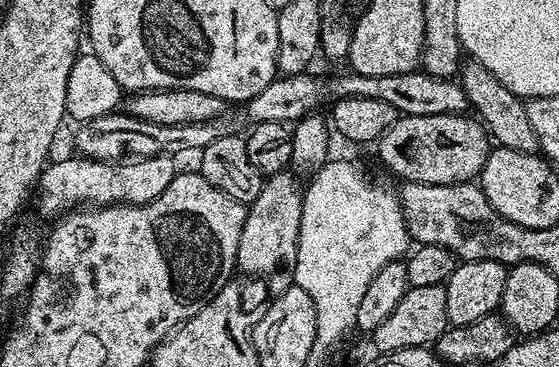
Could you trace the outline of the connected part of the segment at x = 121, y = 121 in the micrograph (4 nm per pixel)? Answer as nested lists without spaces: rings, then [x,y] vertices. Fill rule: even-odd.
[[[409,70],[396,76],[360,76],[353,72],[336,74],[332,78],[317,78],[314,72],[289,74],[275,78],[260,96],[241,103],[242,114],[226,113],[214,122],[204,124],[148,124],[148,120],[136,120],[136,116],[125,112],[115,112],[100,116],[85,123],[78,134],[77,153],[84,158],[95,158],[101,162],[121,162],[136,158],[155,158],[161,154],[179,156],[189,150],[200,152],[212,140],[220,136],[239,133],[245,122],[299,122],[305,114],[321,111],[322,105],[333,104],[345,98],[364,100],[384,100],[392,104],[402,116],[440,116],[441,114],[461,114],[467,109],[466,93],[454,78],[437,78],[425,70]]]

